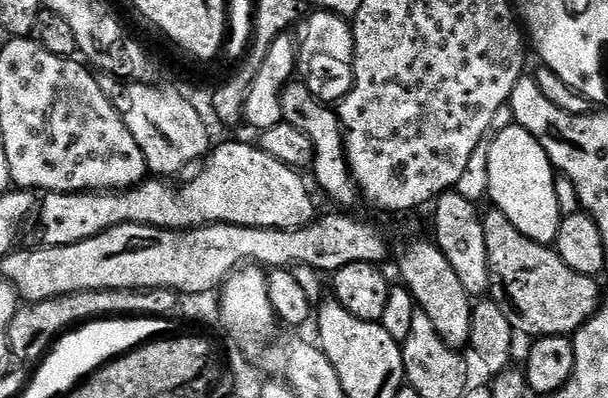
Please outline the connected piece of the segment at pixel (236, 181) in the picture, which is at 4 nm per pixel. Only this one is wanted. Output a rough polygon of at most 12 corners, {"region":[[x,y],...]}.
{"region":[[217,144],[181,189],[44,193],[39,244],[119,225],[302,229],[297,170],[259,144]]}

